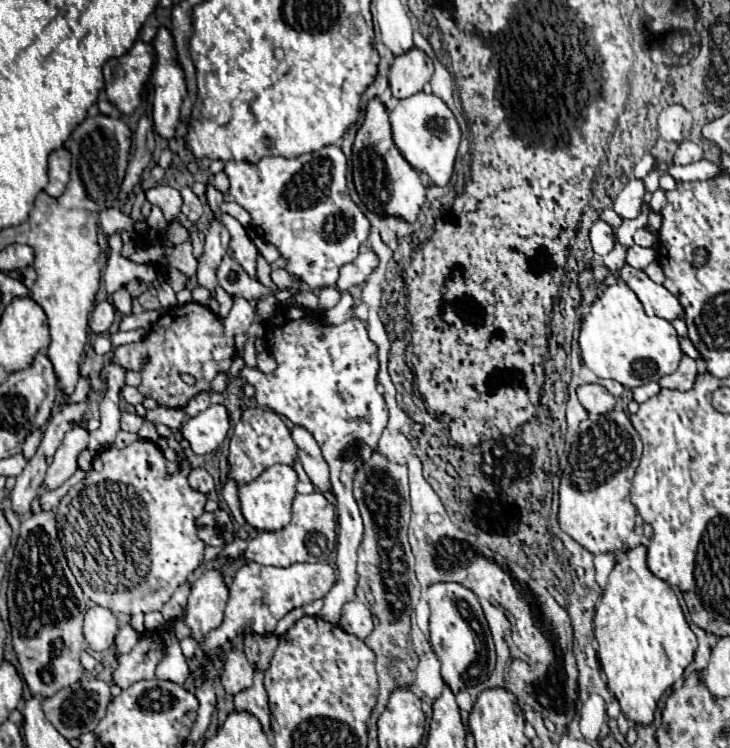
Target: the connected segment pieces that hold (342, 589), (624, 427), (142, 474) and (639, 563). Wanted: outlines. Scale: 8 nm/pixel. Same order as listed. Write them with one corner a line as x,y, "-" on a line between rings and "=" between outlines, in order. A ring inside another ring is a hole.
286,306
278,310
272,318
268,318
266,340
268,340
268,350
274,354
278,362
278,368
270,376
262,376
262,372
252,370
248,364
244,364
236,374
230,374
230,372
216,374
208,394
216,394
216,392
222,394
226,392
228,384
234,378
244,378
256,388
254,398
260,406
266,406
274,410
276,414
286,416
290,422
308,428
312,436
316,438
322,450
322,456
330,466
330,484
332,484
332,494
336,496
336,510
338,510
338,548
336,548
338,582
324,596
324,608
320,610
320,618
324,618
326,622
338,624
342,606
356,598
354,594
356,578
358,578
356,576
356,550
362,542
362,518
358,512
358,504
352,496
352,480
354,480
356,470
364,464
364,460
368,460
372,452
378,448
380,434
388,422
388,408
386,408
382,394
378,392
378,370
380,370
378,354
376,354
378,350
376,350
376,344
368,336
368,322
356,314
356,308
348,316
348,320
344,320
342,324
330,324
326,318
306,312
300,306
=
610,412
596,422
586,420
578,428
576,442
568,456
568,468
560,484
560,526
592,554
618,550
634,530
638,516
630,500
634,472
642,458
642,440
634,430
628,414
=
136,440
132,442
130,446
126,448
104,448
94,460
92,460
92,470
88,472
88,476
76,484
62,500
60,500
60,506
58,506
58,526
62,528
62,542
64,542
64,554
66,554
66,560
68,560
68,566
72,570
72,574
76,576
80,588
84,590
84,594
96,602
98,606
102,608
108,608
110,612
124,612
124,614
138,614
138,612
152,612
152,610
160,610
170,598
172,594
176,592
176,588
188,580
188,576
200,566
202,562
202,556
204,556
204,542
196,536
196,526
194,526
194,520
198,516
202,516
204,512
204,504
206,504
206,496
192,490
190,484
188,484
188,474
190,474
192,466
186,458
182,458
182,462
168,462
162,454
162,450
152,442
152,440
-
90,526
112,526
110,530
104,530
104,538
100,534
100,538
96,534
92,534
92,528
=
644,546
628,550
618,558
596,608
594,634
608,688
620,702
624,716
634,724
650,726
658,700
682,678
686,666
694,660
698,644
670,584
648,570

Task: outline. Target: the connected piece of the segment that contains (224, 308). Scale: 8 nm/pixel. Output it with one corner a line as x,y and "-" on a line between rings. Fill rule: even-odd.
216,286
216,298
218,298
218,304
220,306
218,317
223,324
228,316
230,308
232,308
232,298
230,298
230,296
220,288
220,286

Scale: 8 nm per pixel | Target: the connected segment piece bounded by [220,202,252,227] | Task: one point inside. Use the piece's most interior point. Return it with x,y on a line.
233,209

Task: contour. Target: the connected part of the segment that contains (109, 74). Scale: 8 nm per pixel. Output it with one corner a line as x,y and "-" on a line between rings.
136,40
122,58
112,58
104,64
106,94
120,112
132,114
138,108
144,82
152,72
152,64
154,48
144,40

